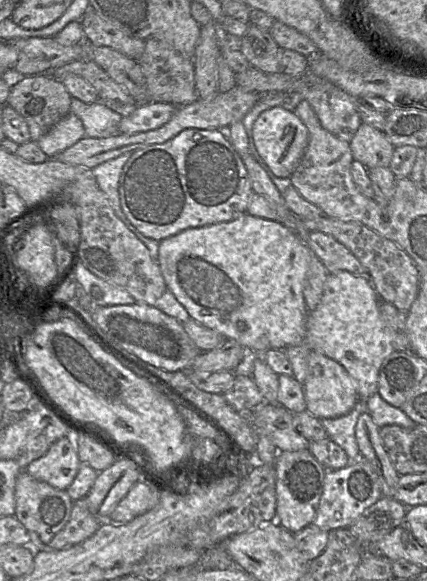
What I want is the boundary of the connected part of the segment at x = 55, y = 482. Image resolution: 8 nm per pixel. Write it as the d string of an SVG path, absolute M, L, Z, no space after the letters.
M68 438L52 444L45 455L31 462L25 471L57 490L67 490L80 468L77 451Z

